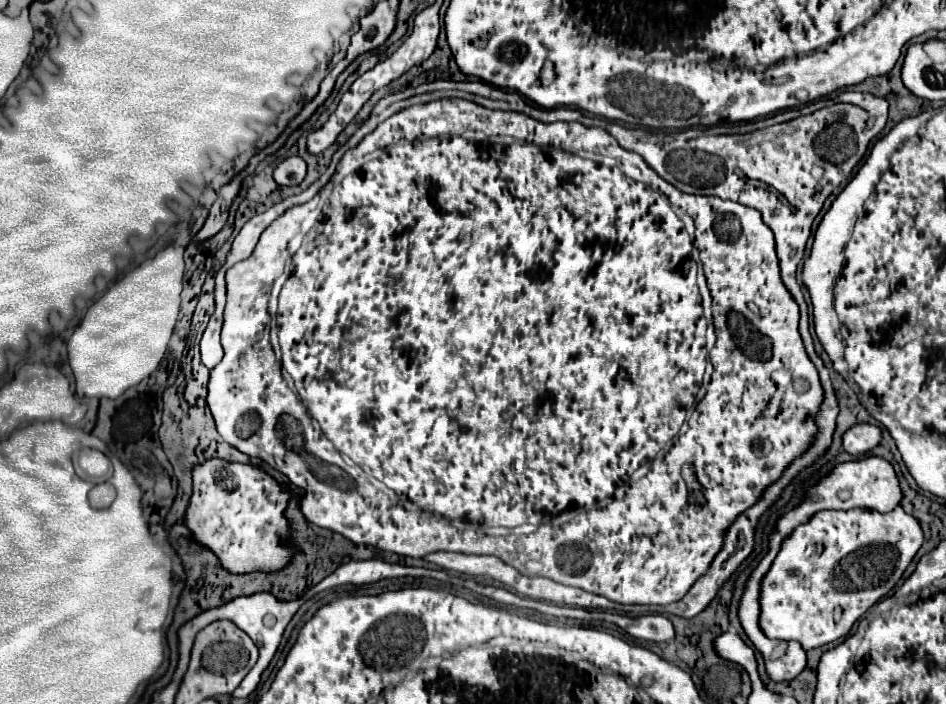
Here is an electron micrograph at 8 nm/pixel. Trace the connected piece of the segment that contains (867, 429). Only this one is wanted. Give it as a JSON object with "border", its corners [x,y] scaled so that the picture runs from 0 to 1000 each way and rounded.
{"border":[[[905,602],[892,616],[892,639],[901,648],[915,648],[932,628],[932,614],[924,602]]]}

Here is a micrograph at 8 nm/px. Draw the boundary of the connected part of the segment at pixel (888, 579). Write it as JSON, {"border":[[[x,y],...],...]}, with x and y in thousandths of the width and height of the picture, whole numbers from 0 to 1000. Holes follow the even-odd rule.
{"border":[[[953,722],[945,727],[930,730],[926,724],[875,724],[858,733],[854,744],[848,744],[837,756],[837,761],[829,770],[829,778],[820,790],[820,801],[816,801],[812,818],[808,818],[805,830],[805,875],[803,886],[812,906],[822,909],[841,909],[850,918],[850,923],[858,923],[888,906],[894,906],[913,869],[924,861],[930,849],[934,849],[953,821],[958,807],[964,801],[966,790],[977,773],[977,756],[966,733],[960,733]],[[909,787],[901,801],[899,793]],[[890,864],[888,884],[882,881],[882,866]]]}

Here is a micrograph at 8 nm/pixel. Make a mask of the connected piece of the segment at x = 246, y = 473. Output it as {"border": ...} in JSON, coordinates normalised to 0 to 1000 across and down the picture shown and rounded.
{"border":[[[220,653],[203,668],[205,676],[205,702],[201,707],[201,722],[197,727],[197,741],[207,767],[222,778],[230,793],[235,807],[256,815],[268,810],[296,810],[300,801],[309,795],[309,778],[304,770],[304,739],[300,736],[300,722],[304,716],[307,702],[294,690],[290,679],[281,670],[260,662],[247,659],[239,653]]]}

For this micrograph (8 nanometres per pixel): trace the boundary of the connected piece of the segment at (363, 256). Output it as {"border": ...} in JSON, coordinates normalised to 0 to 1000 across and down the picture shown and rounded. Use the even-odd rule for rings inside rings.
{"border":[[[465,139],[465,142],[459,142],[459,145],[452,145],[452,148],[442,148],[442,151],[433,151],[433,153],[429,153],[429,156],[423,156],[423,159],[419,159],[419,162],[416,162],[416,165],[412,165],[412,168],[410,168],[410,170],[406,170],[406,173],[404,173],[404,176],[402,176],[402,179],[400,179],[400,182],[397,182],[397,185],[395,185],[395,188],[393,188],[393,190],[389,190],[389,193],[387,193],[387,196],[385,196],[385,199],[383,199],[383,205],[378,205],[378,207],[376,207],[376,210],[372,210],[372,213],[370,213],[370,216],[366,216],[366,219],[364,219],[364,222],[363,222],[363,223],[362,223],[362,226],[360,226],[360,227],[359,227],[359,230],[358,230],[358,233],[357,233],[357,236],[356,236],[356,239],[355,239],[355,243],[354,243],[354,246],[353,246],[353,249],[352,249],[352,250],[351,250],[351,253],[350,253],[350,256],[349,256],[349,257],[348,257],[348,259],[347,259],[347,260],[346,260],[346,261],[345,261],[345,263],[344,263],[344,264],[342,264],[342,267],[340,267],[340,270],[338,270],[338,273],[337,273],[337,274],[336,274],[336,278],[334,278],[334,281],[332,281],[332,284],[328,284],[328,286],[327,286],[327,287],[325,287],[325,288],[321,288],[321,290],[319,290],[319,291],[315,291],[315,293],[311,293],[311,295],[307,295],[307,298],[304,298],[304,301],[302,301],[302,304],[300,304],[300,307],[296,307],[296,313],[292,313],[292,315],[288,315],[288,318],[285,318],[285,324],[281,324],[281,327],[279,327],[279,332],[277,332],[277,335],[275,335],[275,344],[273,344],[273,349],[271,349],[271,355],[268,355],[268,358],[266,358],[266,364],[264,364],[264,366],[262,366],[262,369],[258,369],[258,372],[252,372],[252,375],[247,375],[247,378],[245,378],[245,381],[243,381],[243,384],[241,384],[241,386],[239,386],[239,409],[241,409],[241,426],[239,426],[239,443],[237,443],[237,466],[235,466],[235,494],[237,494],[237,509],[235,509],[235,514],[233,514],[233,517],[230,517],[230,520],[228,520],[228,523],[226,523],[226,526],[224,526],[224,528],[222,528],[222,531],[224,531],[224,534],[222,534],[222,543],[220,543],[220,577],[224,577],[224,591],[226,591],[226,597],[228,597],[228,608],[230,608],[230,614],[233,614],[233,619],[235,619],[235,622],[237,622],[237,625],[239,625],[239,628],[241,628],[241,631],[243,631],[243,634],[247,634],[247,636],[249,636],[249,639],[254,639],[254,642],[258,642],[258,645],[262,645],[262,648],[266,648],[266,651],[275,651],[275,653],[277,653],[277,656],[281,656],[281,659],[283,659],[283,662],[288,662],[288,665],[290,665],[290,668],[294,668],[294,670],[298,670],[298,673],[300,673],[300,676],[304,676],[304,679],[307,679],[307,685],[309,685],[309,688],[311,688],[311,690],[313,690],[313,693],[317,693],[317,699],[319,699],[319,705],[317,705],[317,724],[319,724],[319,730],[321,730],[321,736],[323,736],[323,739],[326,739],[326,741],[330,741],[330,744],[334,744],[334,747],[338,747],[338,750],[347,750],[347,753],[351,753],[351,756],[357,756],[357,759],[362,759],[362,761],[364,761],[364,764],[368,764],[368,767],[372,767],[372,770],[374,770],[374,773],[391,773],[391,776],[395,776],[395,778],[400,778],[400,781],[410,781],[410,784],[416,784],[416,787],[423,787],[423,790],[436,790],[436,793],[446,793],[446,790],[450,790],[450,787],[452,787],[452,784],[463,784],[463,781],[474,781],[474,784],[490,784],[490,787],[520,787],[520,790],[526,790],[526,793],[529,793],[529,795],[533,795],[533,798],[535,798],[535,801],[541,801],[541,804],[543,804],[543,807],[545,807],[545,810],[548,810],[548,813],[554,813],[554,815],[558,815],[558,818],[575,818],[575,821],[581,821],[581,824],[586,824],[586,827],[592,827],[592,830],[600,830],[600,832],[611,832],[611,835],[615,835],[615,838],[619,838],[619,841],[626,841],[626,844],[634,844],[634,847],[638,847],[638,849],[643,849],[643,852],[647,852],[647,855],[653,855],[653,858],[710,858],[710,855],[717,855],[717,852],[721,852],[721,849],[723,849],[723,847],[725,847],[725,841],[727,841],[727,838],[729,838],[729,835],[732,835],[732,832],[734,832],[734,827],[736,827],[736,824],[738,824],[738,821],[742,821],[742,818],[744,818],[744,815],[746,815],[746,813],[748,813],[748,807],[751,807],[751,801],[753,801],[753,795],[755,795],[755,793],[757,793],[757,787],[759,787],[759,784],[761,784],[761,781],[763,781],[763,776],[765,776],[765,761],[767,761],[767,756],[770,756],[770,750],[772,750],[772,747],[774,747],[774,744],[776,744],[776,739],[778,739],[778,736],[780,736],[780,733],[782,733],[782,730],[786,730],[786,727],[789,727],[789,724],[791,724],[791,722],[795,722],[795,719],[797,719],[797,716],[799,716],[799,713],[801,713],[801,710],[803,710],[803,707],[805,707],[805,702],[808,702],[808,696],[810,696],[810,693],[812,693],[812,690],[816,690],[816,688],[818,688],[818,685],[820,685],[820,682],[825,682],[825,679],[827,679],[827,673],[829,673],[829,668],[831,668],[831,665],[833,665],[833,662],[835,662],[835,659],[837,659],[837,656],[839,656],[839,653],[841,653],[841,651],[846,651],[846,648],[848,648],[848,645],[852,645],[852,642],[854,642],[854,639],[856,639],[856,636],[858,636],[858,631],[860,631],[860,628],[863,628],[863,616],[865,616],[865,602],[863,602],[863,591],[865,591],[865,585],[867,585],[867,577],[869,577],[869,571],[871,571],[871,551],[869,551],[869,545],[867,545],[867,534],[865,534],[865,526],[863,526],[863,520],[860,520],[860,517],[858,517],[858,514],[856,514],[856,509],[854,509],[854,503],[852,503],[852,497],[850,497],[850,489],[848,489],[848,480],[846,480],[846,472],[844,472],[844,455],[846,455],[846,438],[844,438],[844,432],[841,432],[841,426],[839,426],[839,423],[837,423],[837,418],[835,418],[835,415],[833,415],[833,409],[831,409],[831,406],[829,406],[829,401],[827,401],[827,392],[825,392],[825,378],[822,378],[822,366],[820,366],[820,355],[818,355],[818,335],[816,335],[816,327],[814,327],[814,324],[812,324],[812,321],[810,321],[810,318],[808,318],[808,315],[805,315],[805,307],[803,307],[803,301],[801,301],[801,298],[799,298],[799,295],[793,295],[793,293],[786,293],[786,290],[780,290],[780,287],[765,287],[765,284],[763,284],[763,281],[755,281],[755,278],[753,278],[753,281],[751,281],[751,278],[732,278],[732,276],[723,276],[723,273],[719,273],[719,270],[717,270],[717,267],[712,267],[712,264],[710,264],[710,261],[706,261],[706,259],[702,259],[702,256],[700,256],[700,253],[696,253],[696,247],[693,247],[693,244],[691,244],[691,241],[689,241],[689,239],[685,239],[685,233],[681,233],[681,227],[679,227],[679,224],[677,224],[677,222],[674,222],[674,219],[672,219],[672,216],[666,216],[666,213],[661,213],[661,212],[659,212],[659,210],[658,210],[658,209],[656,209],[656,207],[655,207],[655,206],[654,206],[654,205],[653,205],[653,202],[652,202],[652,200],[651,200],[651,197],[650,197],[650,196],[649,196],[649,195],[648,195],[648,193],[646,193],[646,192],[645,192],[645,190],[643,190],[643,188],[638,188],[638,185],[636,185],[636,182],[622,182],[622,179],[617,179],[617,176],[613,176],[613,173],[586,173],[586,176],[575,176],[575,173],[569,173],[569,170],[564,170],[564,168],[560,168],[560,165],[558,165],[558,162],[554,162],[554,159],[531,159],[531,156],[516,156],[516,153],[512,153],[512,151],[507,151],[507,148],[501,148],[501,145],[497,145],[497,142],[488,142],[488,139]],[[711,291],[712,291],[712,293],[719,293],[719,295],[721,295],[721,298],[723,298],[723,301],[724,301],[724,303],[726,303],[726,304],[729,304],[729,307],[730,307],[730,308],[732,308],[732,310],[734,310],[734,318],[736,318],[736,332],[734,332],[734,349],[736,349],[736,352],[738,352],[738,355],[740,355],[740,369],[742,369],[742,381],[744,381],[744,386],[743,386],[743,384],[742,384],[742,381],[741,381],[741,379],[739,379],[739,381],[738,381],[738,391],[737,391],[737,403],[736,403],[736,372],[734,372],[734,369],[732,369],[732,341],[729,341],[729,335],[727,335],[727,330],[725,330],[725,324],[723,324],[723,315],[721,315],[721,313],[719,313],[719,310],[717,310],[717,307],[715,307],[715,304],[712,304],[712,298],[710,298],[710,293],[711,293]],[[727,369],[732,369],[732,392],[727,392]],[[770,443],[786,443],[786,449],[791,449],[791,455],[795,455],[795,466],[797,466],[797,469],[799,469],[799,472],[789,472],[789,474],[786,474],[786,472],[784,472],[784,469],[782,469],[782,463],[780,463],[780,466],[774,466],[774,469],[772,469],[772,466],[770,466],[770,452],[767,452],[767,446],[770,446]],[[797,477],[801,477],[801,480],[814,480],[814,483],[816,483],[816,506],[814,506],[814,511],[810,511],[810,514],[808,514],[808,511],[801,511],[801,514],[799,514],[799,511],[795,511],[795,509],[797,509],[797,503],[795,503],[795,500],[791,500],[791,503],[789,503],[789,500],[786,500],[786,494],[789,494],[789,497],[795,497],[795,494],[797,494],[797,491],[799,491],[799,489],[797,489],[797,486],[799,486],[799,483],[797,483]],[[746,483],[757,483],[757,491],[755,491],[755,494],[753,494],[753,500],[751,500],[751,511],[753,511],[753,520],[754,520],[754,523],[755,523],[755,526],[754,526],[754,528],[753,528],[753,533],[752,533],[752,543],[749,543],[749,547],[748,547],[748,550],[747,550],[747,554],[746,554],[746,563],[744,563],[744,565],[742,565],[742,568],[740,568],[740,571],[738,571],[738,582],[736,582],[736,588],[734,588],[734,591],[732,591],[732,588],[733,588],[733,587],[734,587],[734,584],[735,584],[735,580],[733,580],[733,581],[728,581],[728,582],[727,582],[727,580],[732,580],[732,577],[734,577],[734,571],[736,571],[736,563],[738,563],[738,554],[740,554],[740,548],[742,548],[742,537],[744,537],[744,526],[746,526],[746,517],[747,517],[747,509],[748,509],[748,497],[747,497],[747,496],[746,496]],[[825,523],[831,523],[831,526],[833,526],[833,528],[835,528],[835,531],[837,531],[837,543],[835,543],[835,545],[833,545],[833,548],[831,548],[831,554],[829,554],[829,563],[827,563],[827,574],[825,574],[825,588],[822,588],[822,591],[820,591],[820,594],[816,594],[816,597],[812,597],[812,602],[805,602],[805,597],[810,597],[810,594],[803,594],[803,585],[805,585],[805,582],[808,582],[808,577],[810,577],[810,571],[812,571],[812,563],[814,563],[814,560],[818,560],[818,554],[820,554],[820,545],[818,545],[818,543],[816,543],[816,540],[814,540],[814,534],[816,534],[816,528],[818,528],[818,526],[825,526]],[[711,632],[712,632],[712,636],[710,636],[710,639],[708,639],[708,642],[706,642],[706,645],[704,645],[704,648],[702,648],[702,651],[700,651],[700,656],[698,656],[698,651],[696,651],[696,653],[693,653],[693,656],[689,656],[689,653],[691,653],[691,651],[693,651],[693,645],[696,645],[696,642],[698,642],[698,639],[700,639],[700,636],[702,636],[702,634],[704,634],[704,635],[703,635],[703,636],[702,636],[702,639],[704,639],[704,642],[705,642],[705,641],[706,641],[706,639],[707,639],[707,638],[708,638],[708,636],[709,636],[709,635],[710,635],[710,634],[711,634]],[[725,653],[727,653],[727,656],[729,656],[729,653],[732,653],[732,656],[734,656],[734,659],[736,659],[736,676],[738,676],[738,682],[740,682],[740,688],[742,688],[742,690],[744,690],[744,707],[746,707],[746,716],[744,716],[744,719],[740,719],[740,716],[732,716],[732,713],[729,713],[729,702],[727,702],[727,693],[725,693],[725,685],[723,685],[723,679],[721,679],[721,673],[720,673],[720,669],[721,669],[721,666],[722,666],[722,662],[723,662],[723,659],[724,659],[724,656],[725,656]],[[683,656],[689,656],[689,665],[687,665],[687,670],[685,670],[685,666],[684,666],[684,665],[683,665],[683,663],[678,663],[678,665],[677,665],[677,662],[679,662],[679,659],[683,659]],[[658,689],[660,689],[660,690],[661,690],[661,692],[662,692],[662,702],[660,702],[660,707],[658,707],[658,710],[651,710],[651,707],[649,707],[649,699],[651,699],[651,696],[653,696],[653,693],[655,693],[655,690],[658,690]],[[603,724],[607,724],[607,730],[605,730],[605,736],[603,736],[603,730],[600,730],[600,727],[603,727]],[[556,744],[564,744],[564,747],[567,747],[567,753],[564,753],[564,750],[562,750],[562,756],[558,756],[558,753],[556,753],[556,750],[552,750],[552,747],[556,747]]]}

